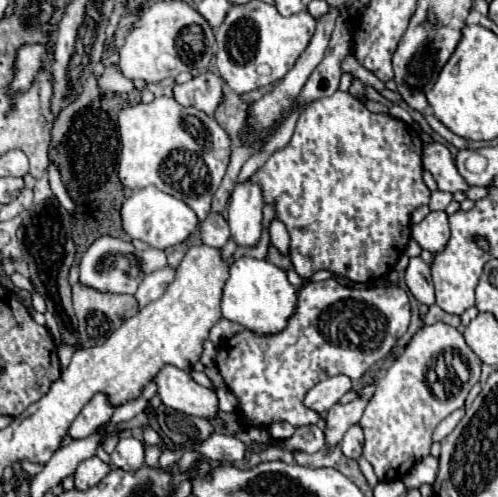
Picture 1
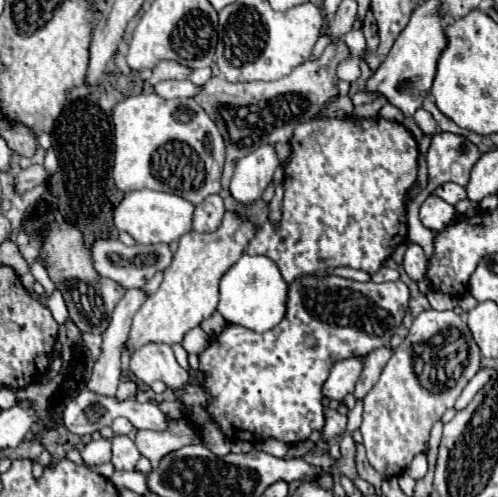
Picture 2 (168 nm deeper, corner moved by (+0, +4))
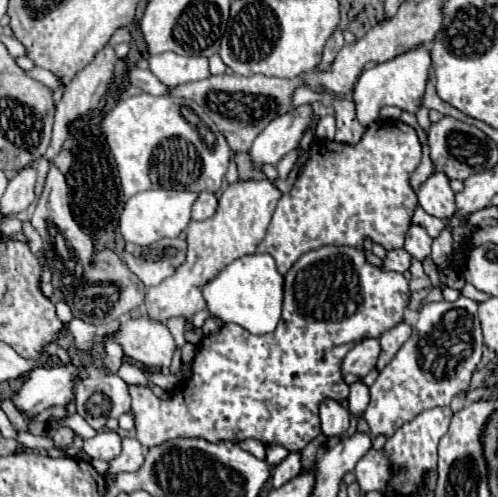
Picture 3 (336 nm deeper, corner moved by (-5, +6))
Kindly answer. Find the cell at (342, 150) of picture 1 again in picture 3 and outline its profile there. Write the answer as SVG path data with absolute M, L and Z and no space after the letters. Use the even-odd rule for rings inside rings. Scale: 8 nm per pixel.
M377 120L367 126L363 138L357 144L343 144L335 140L315 138L309 148L309 158L297 176L293 188L281 196L267 236L257 246L257 252L267 252L275 258L277 270L285 276L287 270L311 250L323 246L351 246L363 248L363 242L371 238L385 250L403 248L405 234L411 226L411 216L417 206L417 196L409 186L409 178L421 162L421 144L415 128L401 120Z

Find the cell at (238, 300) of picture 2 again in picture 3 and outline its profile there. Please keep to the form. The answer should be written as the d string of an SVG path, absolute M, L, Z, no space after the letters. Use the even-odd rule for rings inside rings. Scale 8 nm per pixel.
M249 254L231 262L203 288L209 312L221 322L233 322L251 334L269 334L277 328L283 304L283 276L269 254Z

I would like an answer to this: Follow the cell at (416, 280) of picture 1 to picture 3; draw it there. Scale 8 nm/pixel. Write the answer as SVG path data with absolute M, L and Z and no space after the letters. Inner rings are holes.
M411 226L409 232L407 232L407 238L405 238L405 250L419 262L423 262L425 258L431 256L431 242L433 238L425 232L425 228L421 226Z

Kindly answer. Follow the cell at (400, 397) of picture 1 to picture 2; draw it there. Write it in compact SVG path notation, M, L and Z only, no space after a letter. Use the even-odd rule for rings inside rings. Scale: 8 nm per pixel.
M430 308L430 310L420 312L408 330L408 336L394 350L392 358L388 360L380 380L372 386L372 390L364 398L364 414L362 414L360 432L364 436L364 448L366 448L368 460L376 468L376 472L380 472L384 478L400 476L408 468L412 458L426 450L426 442L430 438L432 424L436 420L440 420L448 408L454 406L462 388L468 384L468 380L478 370L480 370L480 348L476 346L464 316L458 316L454 310L440 312L440 310ZM448 328L458 328L460 334L466 338L468 364L464 366L460 378L456 380L454 390L440 390L438 394L434 394L428 388L424 388L418 380L418 376L414 374L414 344L422 344L422 342L430 340L434 334L440 334Z

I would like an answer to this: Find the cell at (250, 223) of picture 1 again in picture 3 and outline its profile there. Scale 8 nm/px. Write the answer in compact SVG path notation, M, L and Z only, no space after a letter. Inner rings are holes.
M297 106L293 114L275 118L253 142L249 156L255 170L261 170L265 164L277 164L285 154L289 154L301 140L309 118L309 106Z

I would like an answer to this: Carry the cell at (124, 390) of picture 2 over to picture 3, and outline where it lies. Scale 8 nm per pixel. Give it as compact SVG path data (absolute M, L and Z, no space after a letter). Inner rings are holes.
M125 362L125 364L119 368L117 376L119 376L119 378L123 378L129 386L149 386L149 388L153 386L153 384L149 382L147 374L145 374L139 366L129 364L129 362Z

